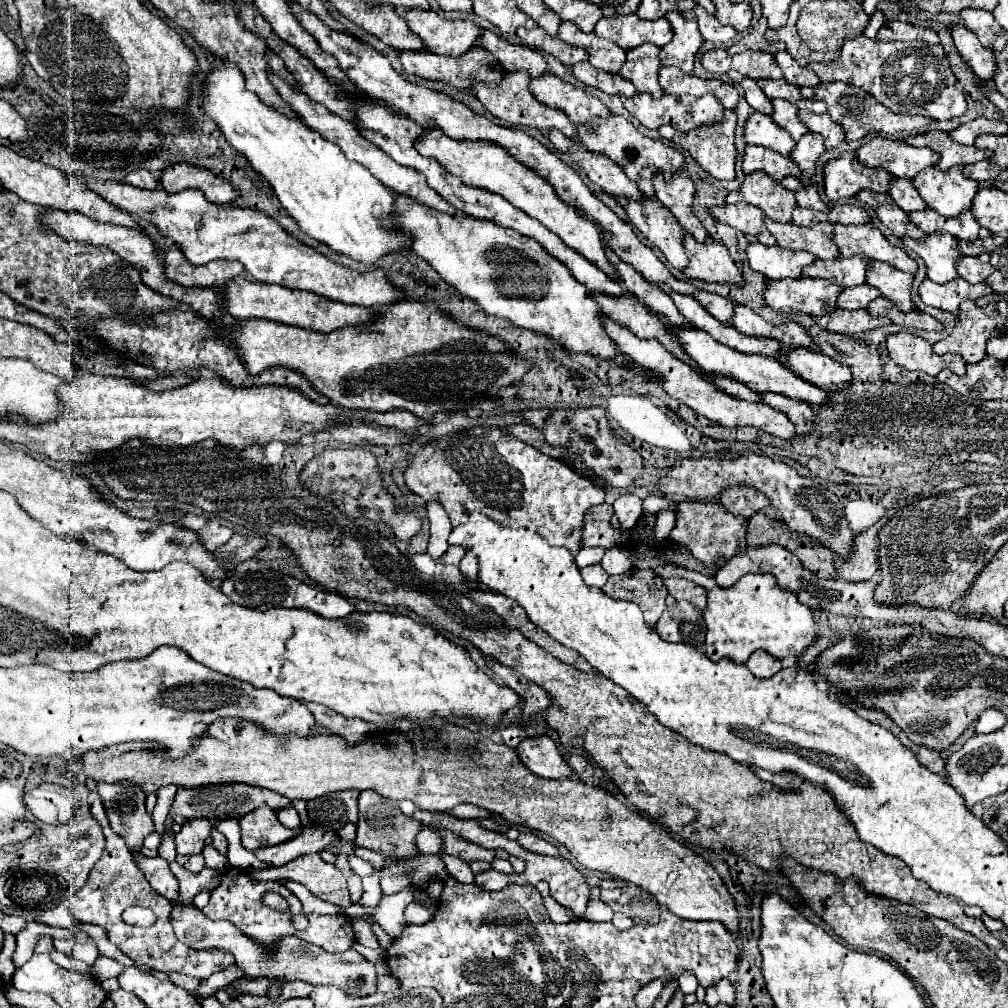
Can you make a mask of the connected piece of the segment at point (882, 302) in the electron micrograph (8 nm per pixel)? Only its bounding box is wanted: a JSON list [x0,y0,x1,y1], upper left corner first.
[867,296,891,316]

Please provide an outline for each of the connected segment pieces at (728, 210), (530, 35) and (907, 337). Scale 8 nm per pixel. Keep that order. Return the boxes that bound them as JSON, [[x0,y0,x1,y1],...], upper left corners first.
[[711,204,775,244],[517,28,547,46],[887,332,965,376]]

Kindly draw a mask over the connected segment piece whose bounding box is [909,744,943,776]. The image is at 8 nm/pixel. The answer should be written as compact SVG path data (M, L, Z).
M909 744L909 746L923 766L927 766L931 772L937 772L937 774L943 776L943 758L937 752L933 752L925 746L917 746L917 744Z

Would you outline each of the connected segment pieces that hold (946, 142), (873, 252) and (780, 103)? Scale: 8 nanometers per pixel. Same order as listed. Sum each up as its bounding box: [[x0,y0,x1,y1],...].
[[903,130,985,170],[833,224,917,274],[771,98,807,142]]

